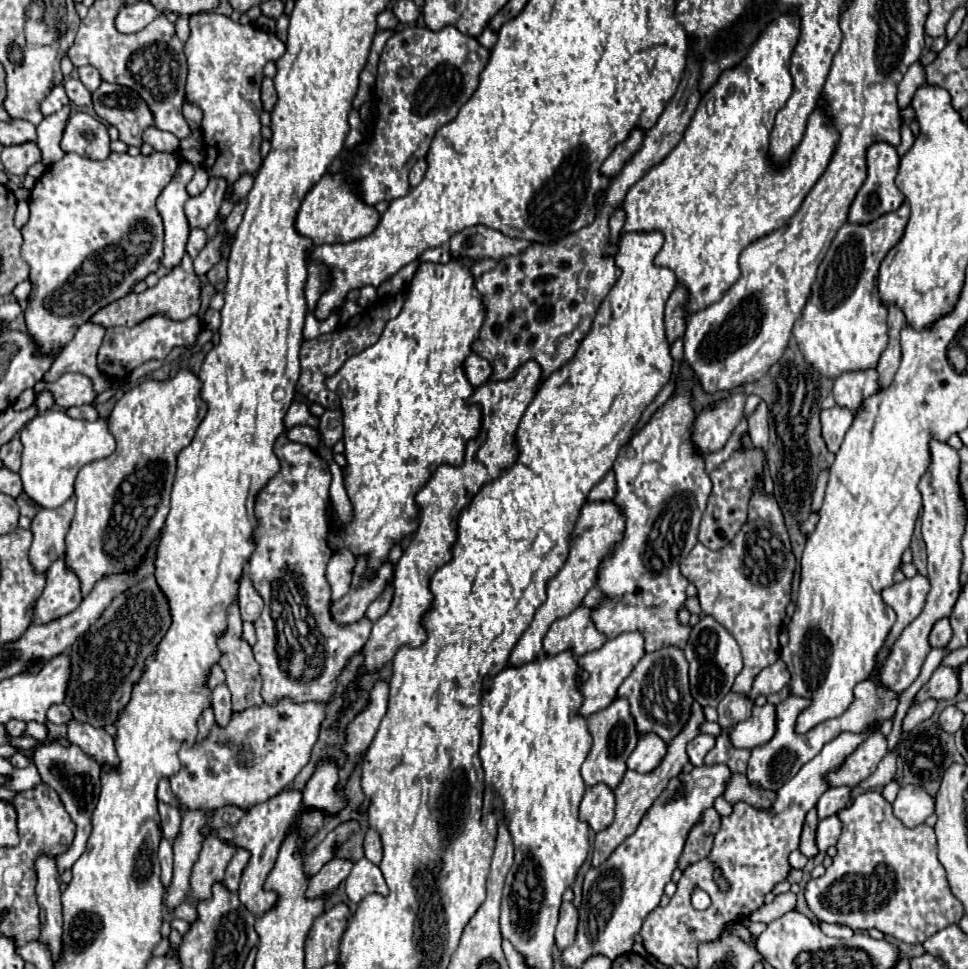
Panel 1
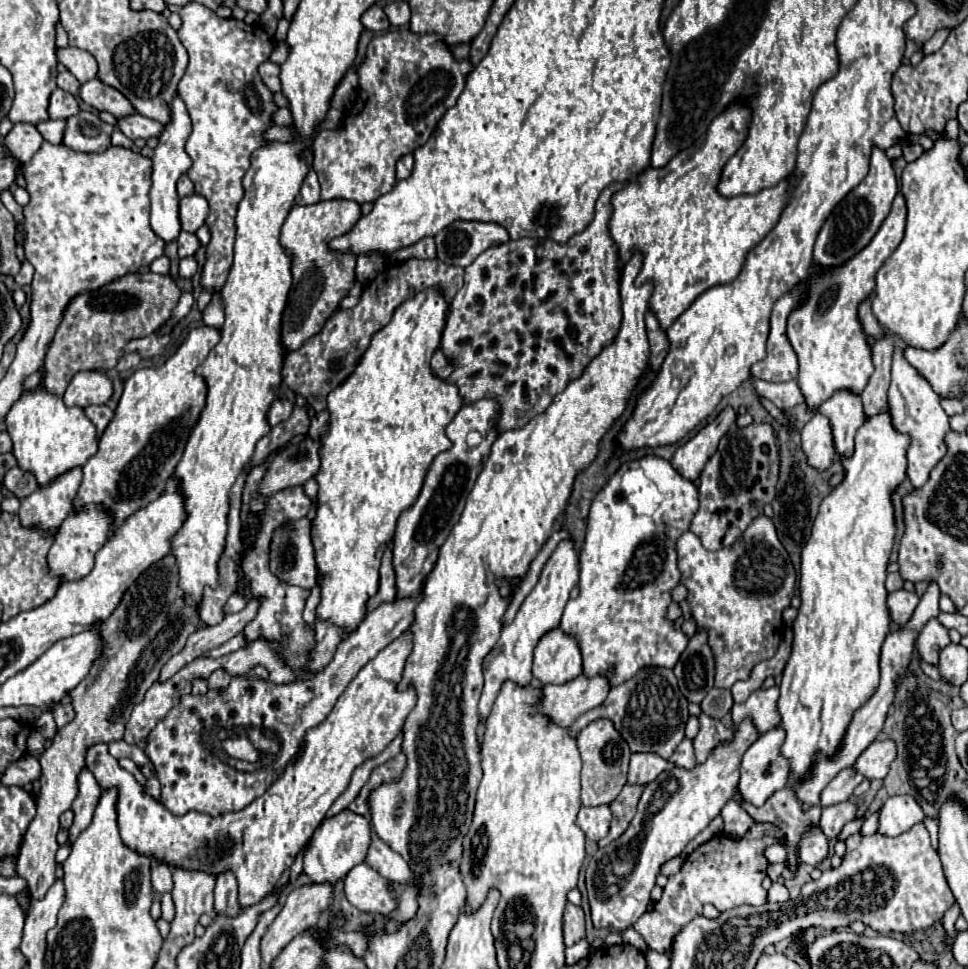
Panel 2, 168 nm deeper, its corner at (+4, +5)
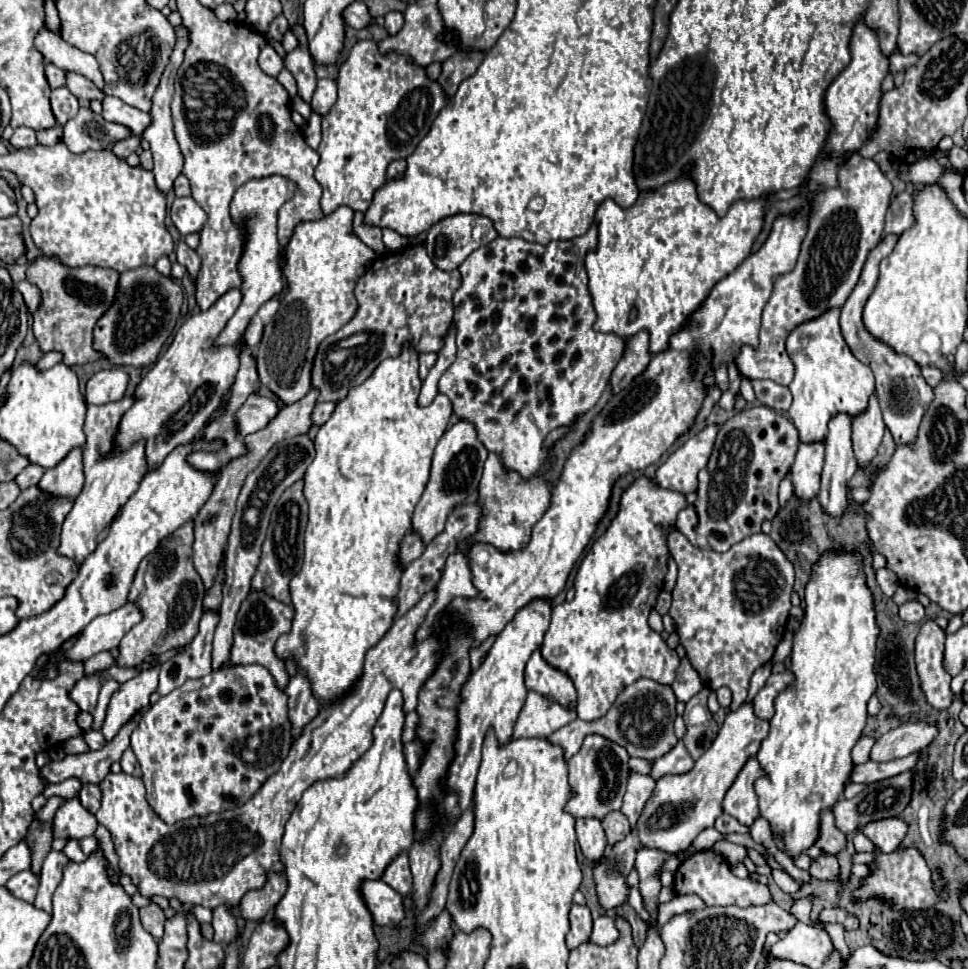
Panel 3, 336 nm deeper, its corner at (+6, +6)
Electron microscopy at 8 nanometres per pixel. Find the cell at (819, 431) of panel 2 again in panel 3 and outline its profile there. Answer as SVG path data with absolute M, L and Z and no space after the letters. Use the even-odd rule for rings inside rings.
M821 442L799 444L799 452L791 468L791 482L793 482L793 492L801 502L809 502L819 494L823 456L825 448Z

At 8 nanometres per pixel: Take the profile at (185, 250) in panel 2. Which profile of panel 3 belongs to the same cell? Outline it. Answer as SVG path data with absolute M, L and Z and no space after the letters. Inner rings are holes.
M179 242L177 248L175 248L175 254L177 254L177 262L187 268L187 272L191 274L191 280L195 282L199 268L201 268L201 258L197 256L197 252L191 250L185 242Z

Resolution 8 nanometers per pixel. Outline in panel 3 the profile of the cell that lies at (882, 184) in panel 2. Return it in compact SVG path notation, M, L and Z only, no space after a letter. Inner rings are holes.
M853 154L841 164L837 180L837 188L821 190L809 206L793 212L807 216L807 234L795 268L775 278L773 292L763 310L759 346L741 346L735 358L743 378L769 378L781 386L789 386L793 366L783 346L787 334L791 334L801 322L819 318L819 314L825 314L827 310L841 308L859 280L869 250L881 240L885 212L891 200L891 182L887 176L873 160Z

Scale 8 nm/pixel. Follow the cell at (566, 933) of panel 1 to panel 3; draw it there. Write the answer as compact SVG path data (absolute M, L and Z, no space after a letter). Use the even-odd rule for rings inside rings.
M573 904L569 920L571 920L571 930L567 934L567 948L573 950L579 944L589 940L591 928L593 928L593 920L591 920L589 908L587 906L579 906L579 904Z

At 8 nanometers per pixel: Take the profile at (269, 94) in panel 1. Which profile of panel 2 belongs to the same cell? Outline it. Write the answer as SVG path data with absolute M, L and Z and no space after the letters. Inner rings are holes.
M265 61L265 63L259 67L259 75L261 75L263 83L269 87L271 93L279 93L279 91L281 91L279 65L275 65L275 63L271 63L271 61Z

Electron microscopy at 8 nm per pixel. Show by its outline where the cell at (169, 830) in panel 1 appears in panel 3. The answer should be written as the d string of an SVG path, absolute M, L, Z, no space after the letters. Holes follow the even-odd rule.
M127 748L125 752L123 752L123 756L121 756L121 768L123 768L123 772L127 772L127 774L131 774L131 776L141 776L141 770L139 770L139 764L137 764L137 760L135 760L135 754L133 754L133 750L131 748Z

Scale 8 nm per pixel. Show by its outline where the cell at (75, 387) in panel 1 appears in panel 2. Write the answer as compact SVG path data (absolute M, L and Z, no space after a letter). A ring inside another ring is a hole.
M79 371L69 381L63 401L67 407L103 405L113 395L113 385L103 371Z

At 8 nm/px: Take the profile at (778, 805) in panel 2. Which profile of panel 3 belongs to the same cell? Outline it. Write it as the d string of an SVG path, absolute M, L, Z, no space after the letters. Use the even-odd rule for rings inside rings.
M831 810L821 814L821 834L815 846L829 854L839 854L847 846L847 836L835 826L835 816Z

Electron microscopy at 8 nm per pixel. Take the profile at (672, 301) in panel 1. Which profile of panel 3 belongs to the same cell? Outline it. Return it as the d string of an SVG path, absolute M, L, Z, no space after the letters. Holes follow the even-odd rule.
M639 332L631 338L627 338L625 342L625 352L619 360L619 364L615 366L613 374L611 374L611 392L617 394L621 392L625 386L629 386L633 382L633 378L637 378L649 364L651 354L649 354L649 334L647 332Z

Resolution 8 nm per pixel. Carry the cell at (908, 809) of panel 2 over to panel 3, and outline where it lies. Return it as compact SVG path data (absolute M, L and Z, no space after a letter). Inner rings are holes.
M887 818L887 820L877 820L869 822L861 830L881 852L889 854L899 848L901 840L907 834L907 824L901 818Z

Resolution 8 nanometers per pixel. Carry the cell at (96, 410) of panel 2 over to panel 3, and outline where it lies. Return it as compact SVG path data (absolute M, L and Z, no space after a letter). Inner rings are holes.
M127 396L119 402L103 404L103 406L89 406L83 432L87 436L87 444L83 448L83 464L85 464L85 486L81 494L75 500L73 510L67 514L63 532L61 532L61 546L59 554L73 558L77 564L81 564L95 548L97 544L107 536L107 530L117 516L117 512L123 508L127 498L135 494L139 488L139 482L143 480L143 474L147 472L145 462L145 442L137 442L125 452L109 456L115 446L115 434L119 428L119 422L123 414L131 408L135 402L133 396Z

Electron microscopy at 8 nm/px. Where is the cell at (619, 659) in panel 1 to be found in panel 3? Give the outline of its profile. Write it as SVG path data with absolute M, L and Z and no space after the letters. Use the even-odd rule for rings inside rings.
M529 692L513 726L513 738L547 738L577 718L575 708L563 708L537 692Z

